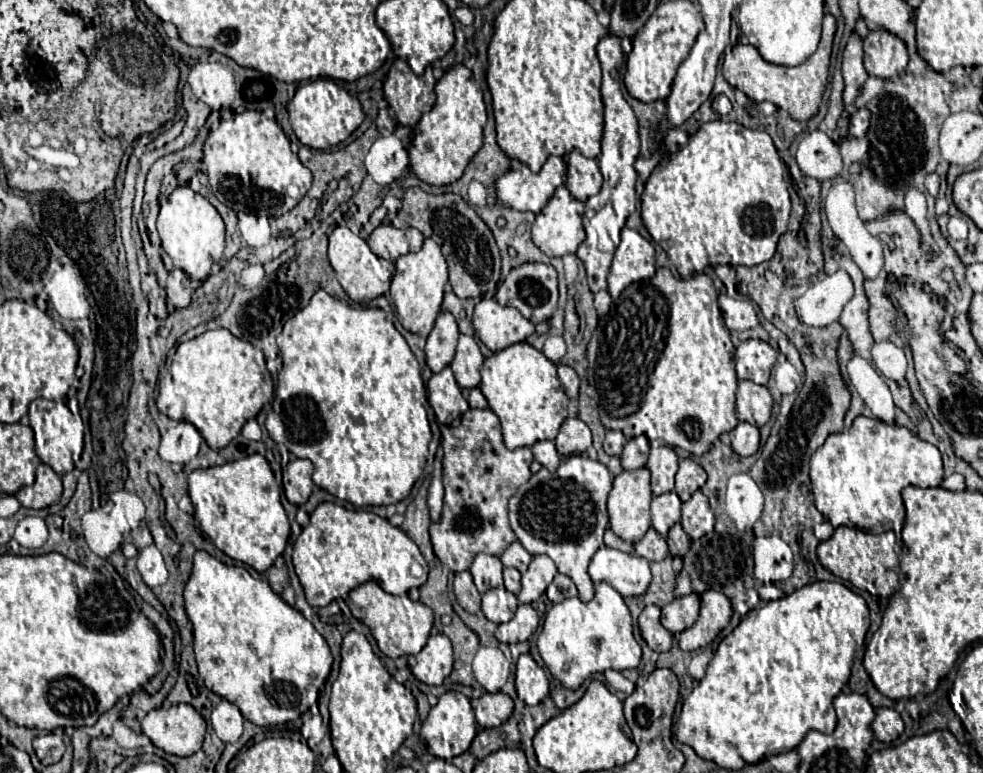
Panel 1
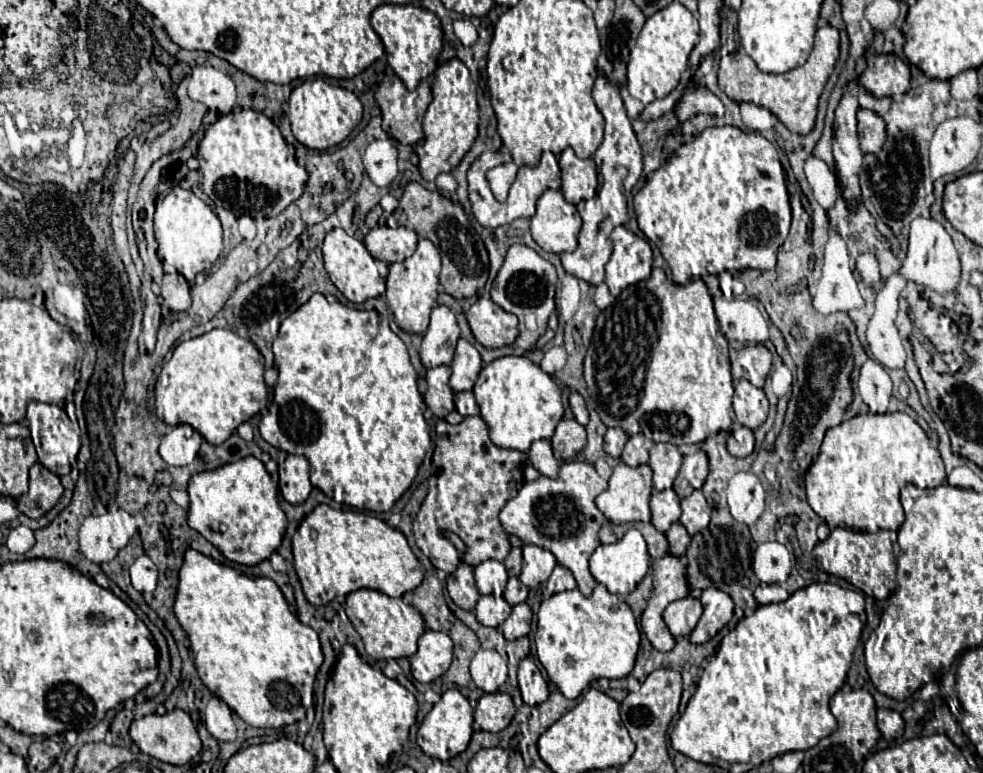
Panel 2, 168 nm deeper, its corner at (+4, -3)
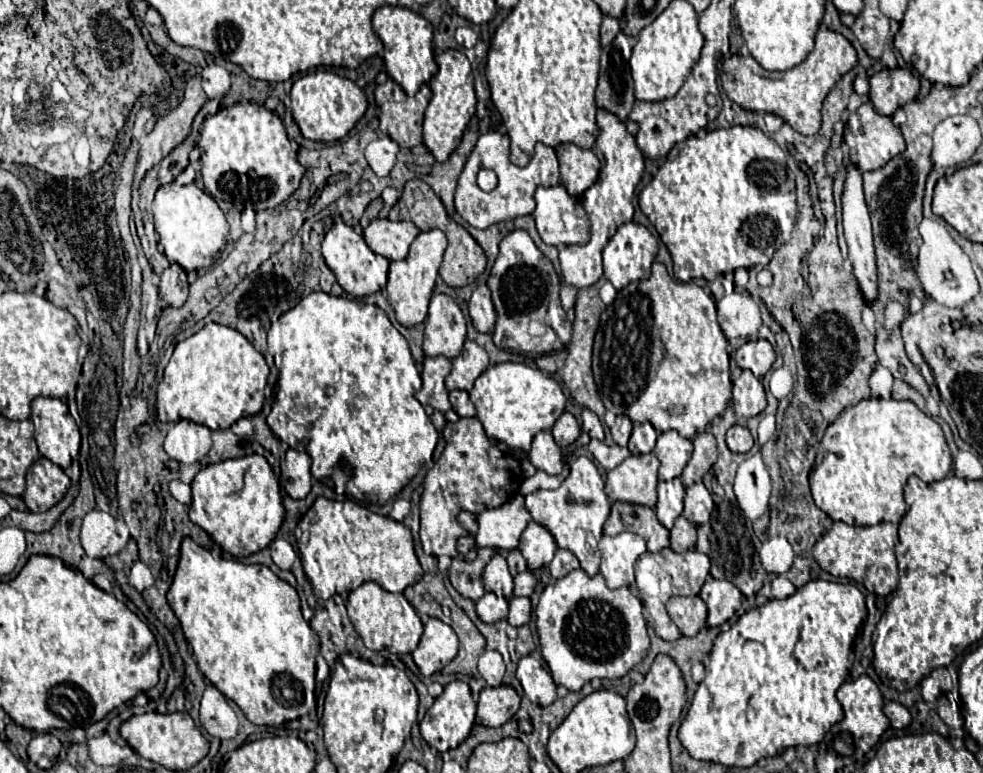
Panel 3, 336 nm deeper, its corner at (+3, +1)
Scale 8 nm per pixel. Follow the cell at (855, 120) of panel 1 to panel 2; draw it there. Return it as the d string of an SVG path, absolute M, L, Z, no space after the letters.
M858 109L858 139L864 153L876 153L886 139L886 123L870 109Z

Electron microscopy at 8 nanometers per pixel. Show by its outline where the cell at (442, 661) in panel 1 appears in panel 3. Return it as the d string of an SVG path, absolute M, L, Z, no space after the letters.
M429 617L425 621L425 631L417 649L413 651L413 661L425 677L441 671L457 655L457 635L441 619Z

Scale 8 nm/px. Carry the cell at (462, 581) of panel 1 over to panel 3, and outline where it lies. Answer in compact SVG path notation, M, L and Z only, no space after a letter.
M481 549L479 557L475 561L465 561L463 557L455 557L451 567L449 567L449 581L451 585L467 599L477 601L479 597L483 597L485 589L483 589L483 569L485 565L491 561L491 557L495 555L495 549Z

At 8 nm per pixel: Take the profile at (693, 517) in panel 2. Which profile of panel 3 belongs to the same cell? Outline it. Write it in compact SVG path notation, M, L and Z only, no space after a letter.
M695 483L695 485L687 487L683 517L687 517L695 525L701 525L701 523L709 521L713 507L715 507L715 503L711 499L711 493L707 491L707 487L703 483Z

